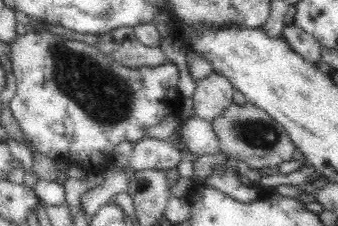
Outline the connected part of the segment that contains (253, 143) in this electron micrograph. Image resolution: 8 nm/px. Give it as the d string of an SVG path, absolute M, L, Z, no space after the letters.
M251 103L243 106L233 104L210 123L219 139L222 152L229 159L243 160L251 169L276 171L282 162L293 159L297 150L287 131L263 109Z

